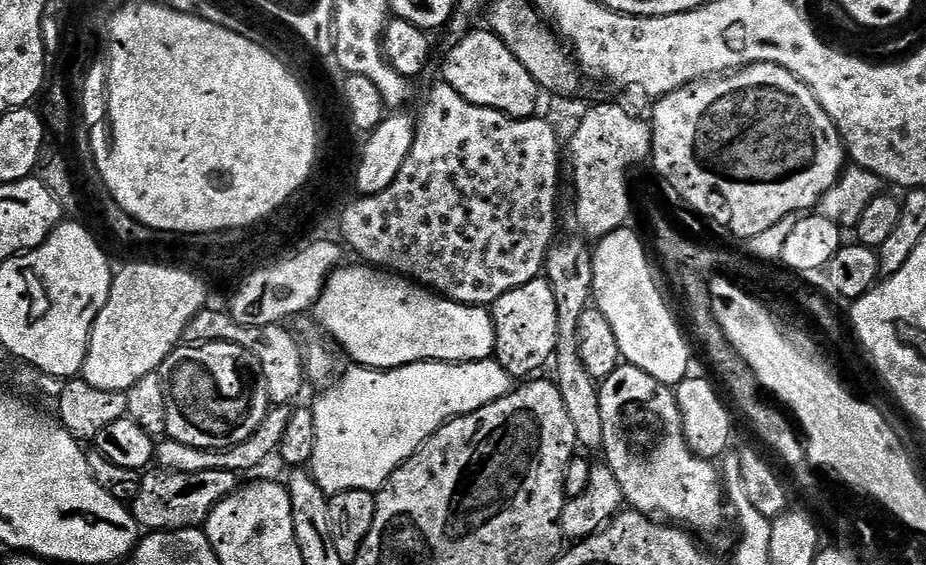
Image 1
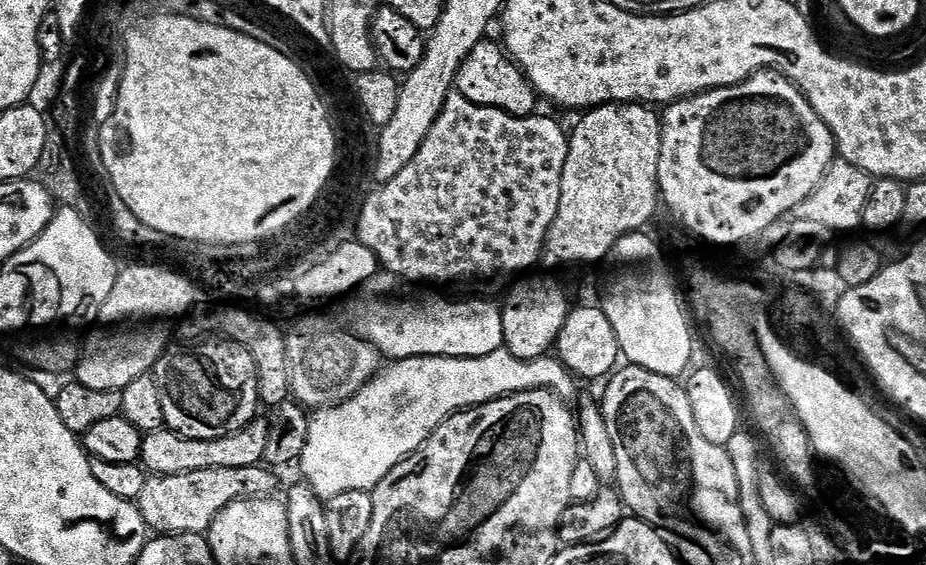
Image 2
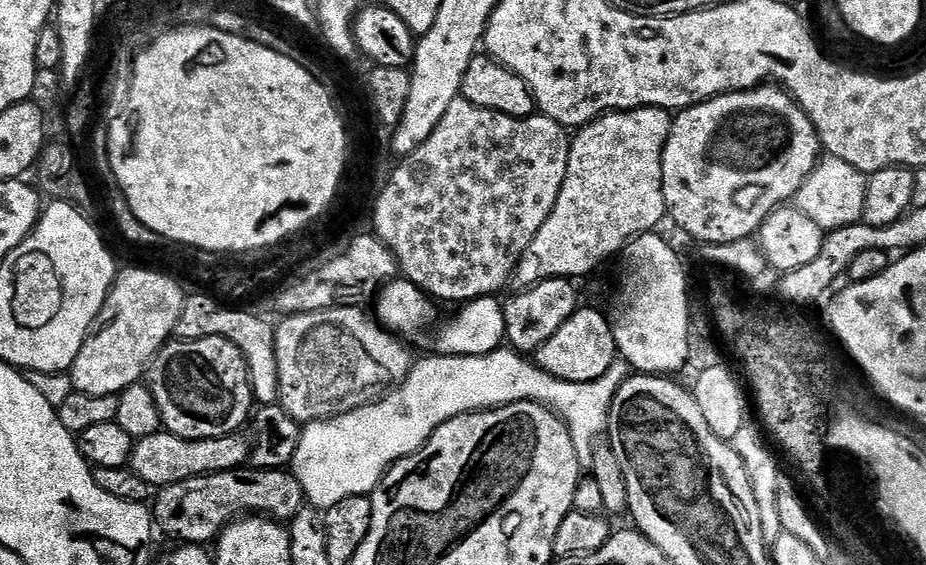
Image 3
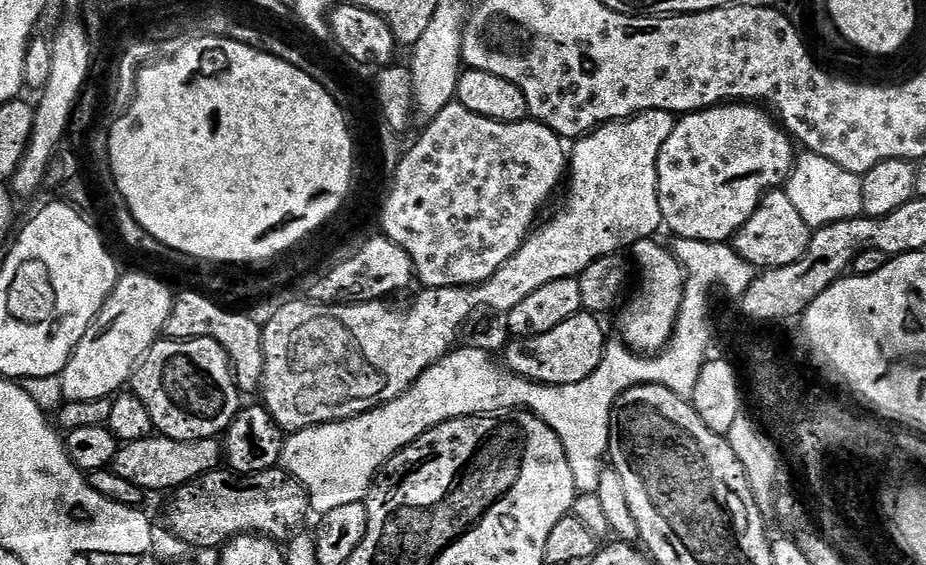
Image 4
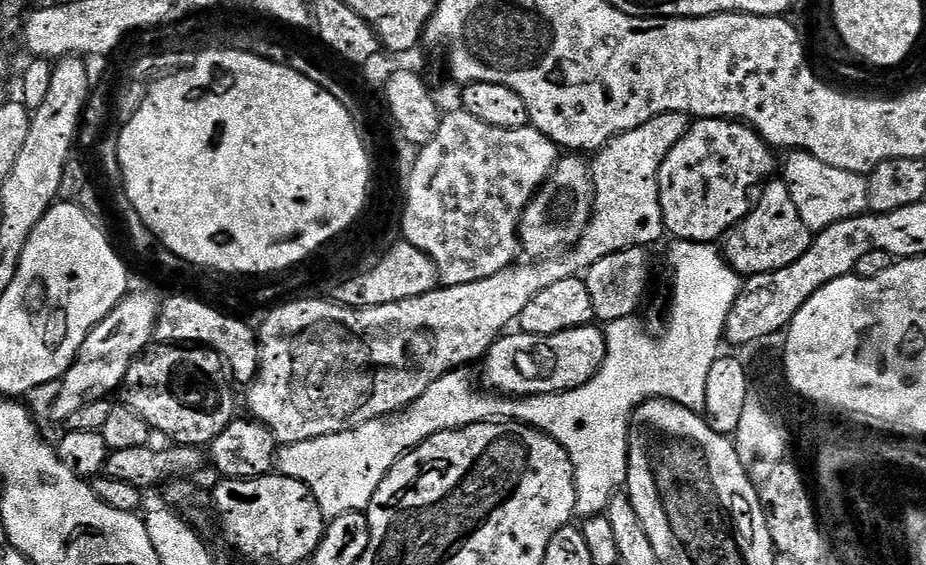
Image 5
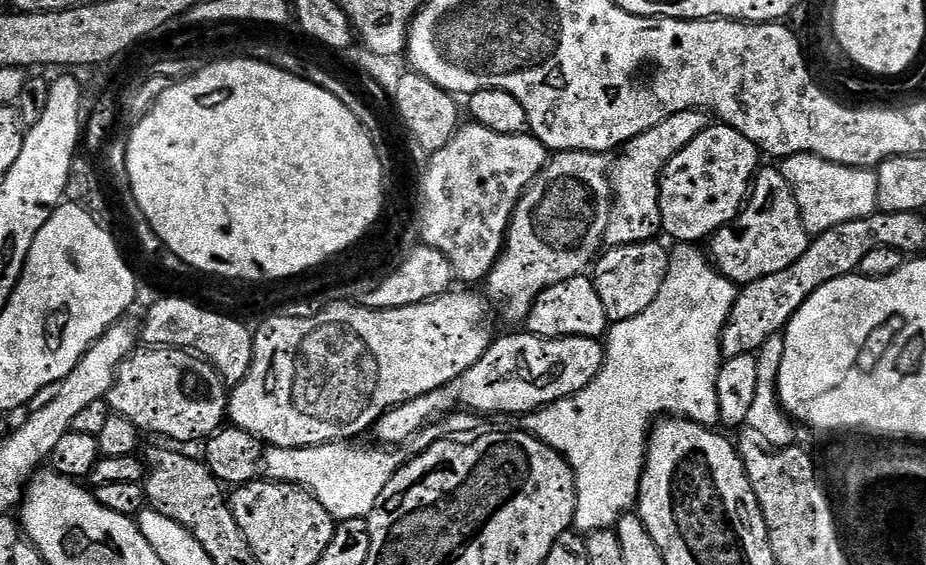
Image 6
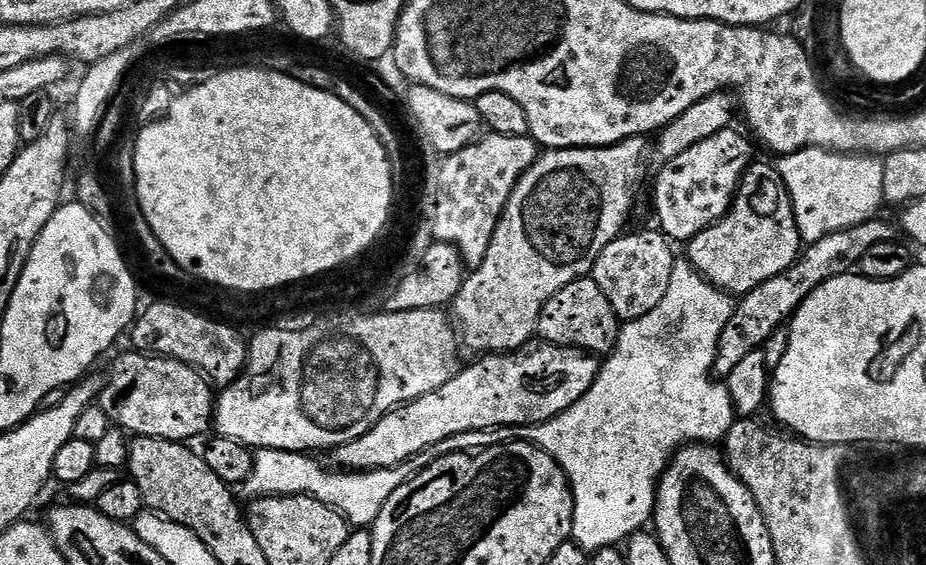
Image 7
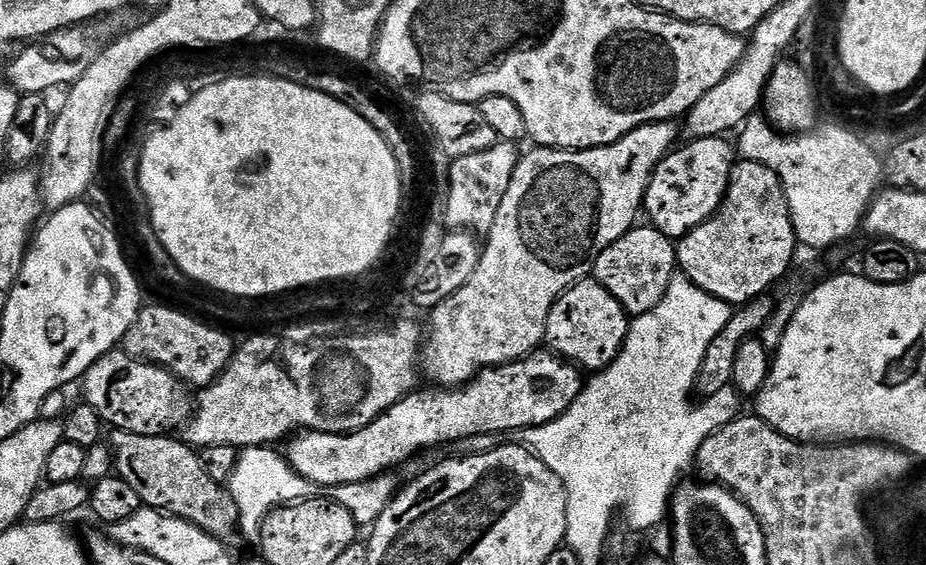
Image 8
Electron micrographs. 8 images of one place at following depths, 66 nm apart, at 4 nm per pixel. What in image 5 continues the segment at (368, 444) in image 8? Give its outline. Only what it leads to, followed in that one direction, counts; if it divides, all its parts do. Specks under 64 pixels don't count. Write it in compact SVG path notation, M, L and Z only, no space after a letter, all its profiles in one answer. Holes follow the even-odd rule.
M595 323L583 324L570 330L562 330L549 336L531 336L529 332L517 331L516 336L505 334L492 343L492 348L482 361L484 380L493 393L505 396L545 396L555 392L569 392L580 388L596 377L606 358L606 338Z

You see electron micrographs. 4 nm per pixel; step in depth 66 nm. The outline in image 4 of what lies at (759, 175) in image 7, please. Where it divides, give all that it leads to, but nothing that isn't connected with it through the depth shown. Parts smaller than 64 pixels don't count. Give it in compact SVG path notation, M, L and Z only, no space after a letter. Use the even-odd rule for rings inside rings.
M773 190L760 201L760 207L756 209L744 227L736 233L734 237L734 247L736 253L752 265L753 269L764 270L769 268L781 268L782 266L790 266L794 262L798 262L808 252L808 244L812 241L812 232L808 227L808 223L802 218L802 214L798 214L798 210L794 210L794 202L790 202L787 191Z

